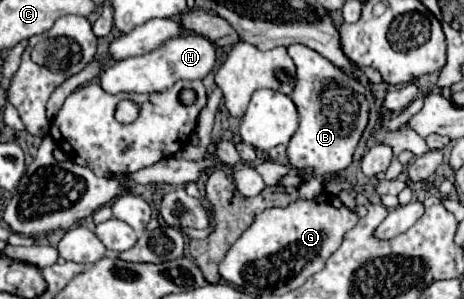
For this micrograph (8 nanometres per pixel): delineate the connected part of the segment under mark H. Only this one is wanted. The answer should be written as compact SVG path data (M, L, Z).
M187 33L179 39L171 39L165 45L141 55L141 57L129 57L121 59L117 63L111 63L99 77L101 87L107 93L155 93L165 91L173 87L179 79L203 79L217 63L217 53L213 43L205 39L203 35Z

